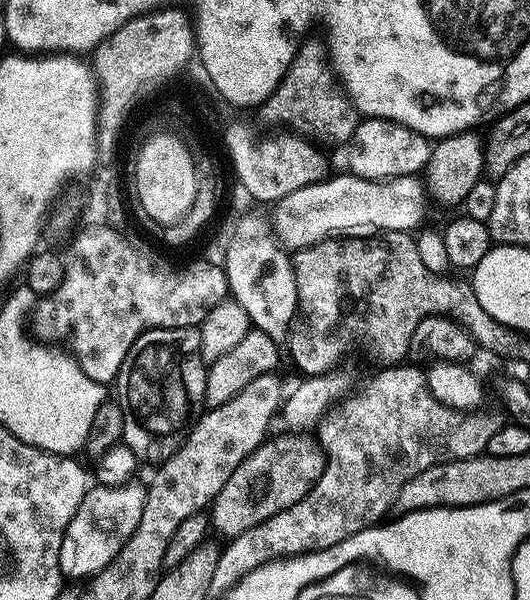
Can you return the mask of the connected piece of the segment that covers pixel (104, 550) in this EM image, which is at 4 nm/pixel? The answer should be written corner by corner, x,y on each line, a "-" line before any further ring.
136,479
123,485
93,484
78,503
76,514
64,532
60,552
60,572
65,578
91,579
111,563
122,551
126,539
134,535
138,519
142,519
142,507
146,503
147,488

